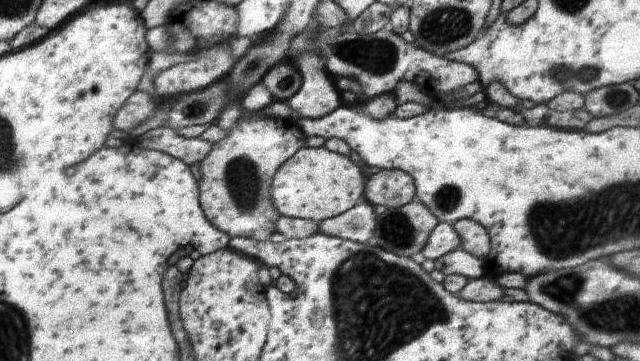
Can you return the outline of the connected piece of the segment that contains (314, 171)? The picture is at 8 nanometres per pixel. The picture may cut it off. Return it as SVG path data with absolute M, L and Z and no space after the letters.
M301 147L273 175L270 198L280 216L313 220L317 223L343 214L363 200L364 184L362 169L349 156L329 151L326 147Z

